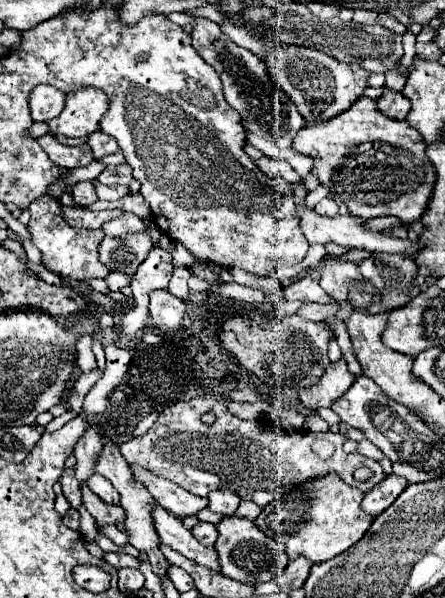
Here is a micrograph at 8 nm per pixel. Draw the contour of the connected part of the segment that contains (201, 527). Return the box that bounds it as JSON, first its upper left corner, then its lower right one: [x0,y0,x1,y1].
[191,522,217,546]

